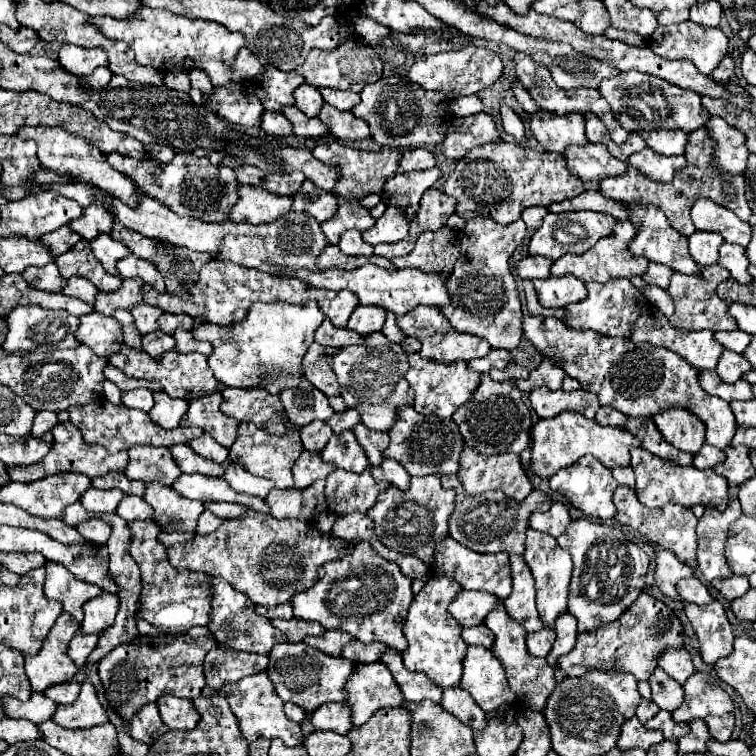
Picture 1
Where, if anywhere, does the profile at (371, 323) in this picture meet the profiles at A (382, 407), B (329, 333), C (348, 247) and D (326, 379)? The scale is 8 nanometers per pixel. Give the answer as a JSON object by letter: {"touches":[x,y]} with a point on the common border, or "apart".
{"A":{"touches":[372,332]},"B":{"touches":[354,331]},"C":"apart","D":"apart"}

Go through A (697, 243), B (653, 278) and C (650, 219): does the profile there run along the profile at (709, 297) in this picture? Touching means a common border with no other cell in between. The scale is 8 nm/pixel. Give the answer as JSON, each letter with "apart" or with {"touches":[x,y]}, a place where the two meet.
{"A":{"touches":[708,264]},"B":{"touches":[669,280]},"C":{"touches":[687,274]}}

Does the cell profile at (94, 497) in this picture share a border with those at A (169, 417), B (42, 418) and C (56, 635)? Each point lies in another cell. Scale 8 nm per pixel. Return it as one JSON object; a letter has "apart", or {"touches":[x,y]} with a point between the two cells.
{"A":"apart","B":"apart","C":"apart"}

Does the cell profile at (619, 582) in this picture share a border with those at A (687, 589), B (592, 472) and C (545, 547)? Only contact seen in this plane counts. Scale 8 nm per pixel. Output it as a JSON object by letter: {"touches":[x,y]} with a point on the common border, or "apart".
{"A":"apart","B":{"touches":[597,520]},"C":{"touches":[572,569]}}

